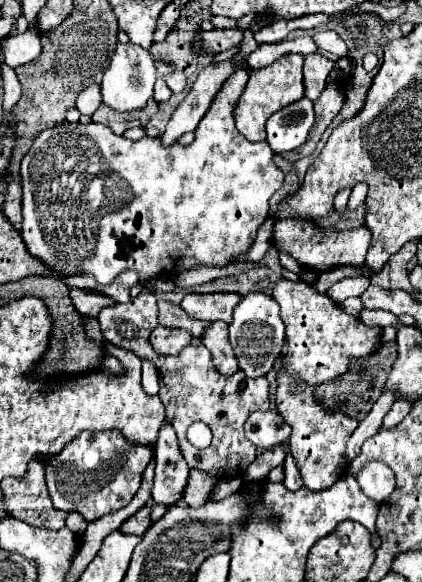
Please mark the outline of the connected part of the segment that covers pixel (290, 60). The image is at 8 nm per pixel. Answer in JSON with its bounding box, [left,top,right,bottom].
[234,53,304,142]

